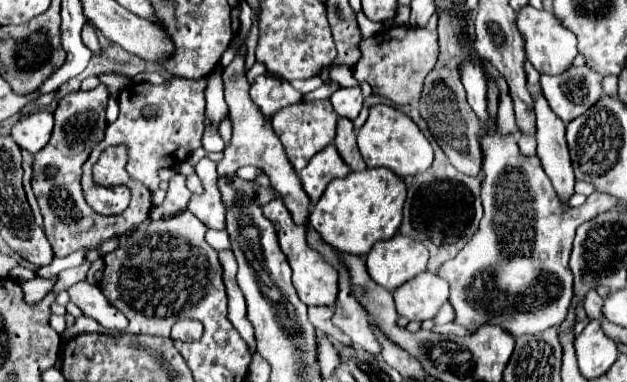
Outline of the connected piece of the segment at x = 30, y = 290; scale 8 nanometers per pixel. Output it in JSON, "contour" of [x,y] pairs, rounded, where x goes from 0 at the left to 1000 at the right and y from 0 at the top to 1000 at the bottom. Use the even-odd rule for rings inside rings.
{"contour":[[[51,728],[51,733],[41,733],[41,738],[32,738],[35,749],[35,764],[38,764],[38,780],[45,796],[54,796],[54,791],[64,791],[77,764],[80,754],[89,743],[89,728]]]}

